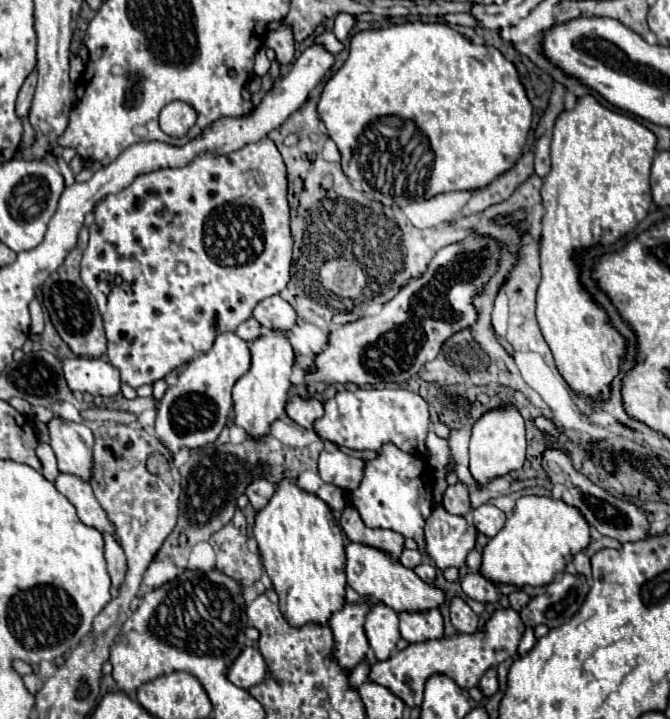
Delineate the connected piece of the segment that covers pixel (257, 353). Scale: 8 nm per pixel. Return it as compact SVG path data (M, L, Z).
M278 329L264 331L258 339L250 341L248 347L252 353L252 367L232 387L234 415L236 415L236 425L244 427L250 437L262 437L268 433L270 423L280 415L284 415L284 405L294 365L294 349L288 341L288 335Z

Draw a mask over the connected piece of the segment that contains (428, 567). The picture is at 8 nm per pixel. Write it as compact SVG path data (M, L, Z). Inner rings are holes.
M422 561L422 565L418 565L418 567L414 569L414 573L416 573L422 581L426 581L428 585L432 585L434 579L436 579L436 565L434 565L432 561Z

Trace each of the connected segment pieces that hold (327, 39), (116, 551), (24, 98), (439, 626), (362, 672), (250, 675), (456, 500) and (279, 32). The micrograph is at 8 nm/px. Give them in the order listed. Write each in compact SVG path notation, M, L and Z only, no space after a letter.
M325 32L315 38L313 44L320 44L332 54L337 54L344 49L343 44L335 37L333 32Z
M104 533L106 541L106 563L108 563L108 573L112 577L112 585L118 587L122 579L126 577L126 555L120 547L120 543L114 539L114 535Z
M32 71L28 77L26 77L26 81L24 81L24 85L22 85L22 89L20 89L20 93L18 93L18 99L16 99L16 115L22 119L22 117L26 117L28 113L30 113L30 101L32 101L32 97L34 97L34 81L36 81L36 71Z
M428 609L422 613L398 613L400 633L408 643L440 639L444 635L444 623L438 609Z
M362 659L350 673L350 685L352 687L362 685L368 679L368 673L370 673L370 663L368 663L368 659Z
M246 647L238 661L234 661L234 665L230 667L228 673L230 681L242 689L250 689L258 683L262 683L268 677L268 667L266 661L262 657L262 653L254 647Z
M458 481L456 485L448 485L444 493L444 507L454 515L466 515L470 511L468 489L462 481Z
M282 23L278 29L266 33L266 47L270 47L276 53L276 59L280 65L290 65L294 59L294 35L292 27L288 23Z

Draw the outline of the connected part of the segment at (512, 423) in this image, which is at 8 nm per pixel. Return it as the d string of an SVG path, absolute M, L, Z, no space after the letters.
M510 407L492 409L490 413L486 413L482 419L474 423L472 437L470 437L470 473L480 489L492 483L492 479L522 469L524 457L526 457L524 421L516 409Z

